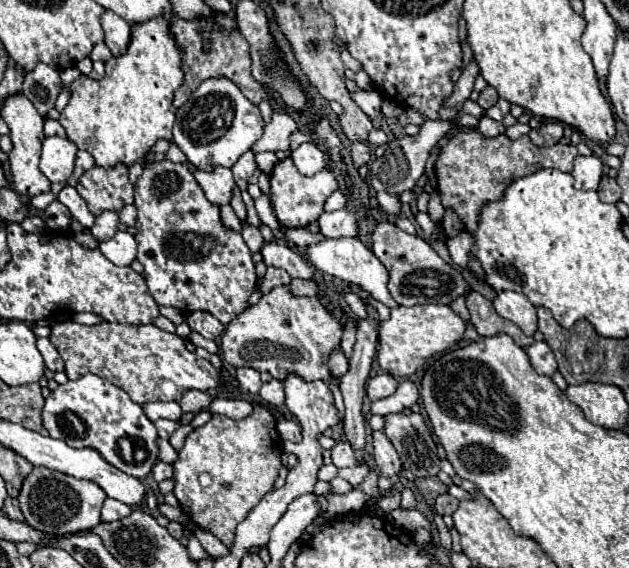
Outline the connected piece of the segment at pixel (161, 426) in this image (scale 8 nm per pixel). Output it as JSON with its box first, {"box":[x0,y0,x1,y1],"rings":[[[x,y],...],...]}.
{"box":[155,419,181,439],"rings":[[[159,419],[155,422],[158,436],[163,439],[169,439],[171,435],[181,426],[178,421]]]}

